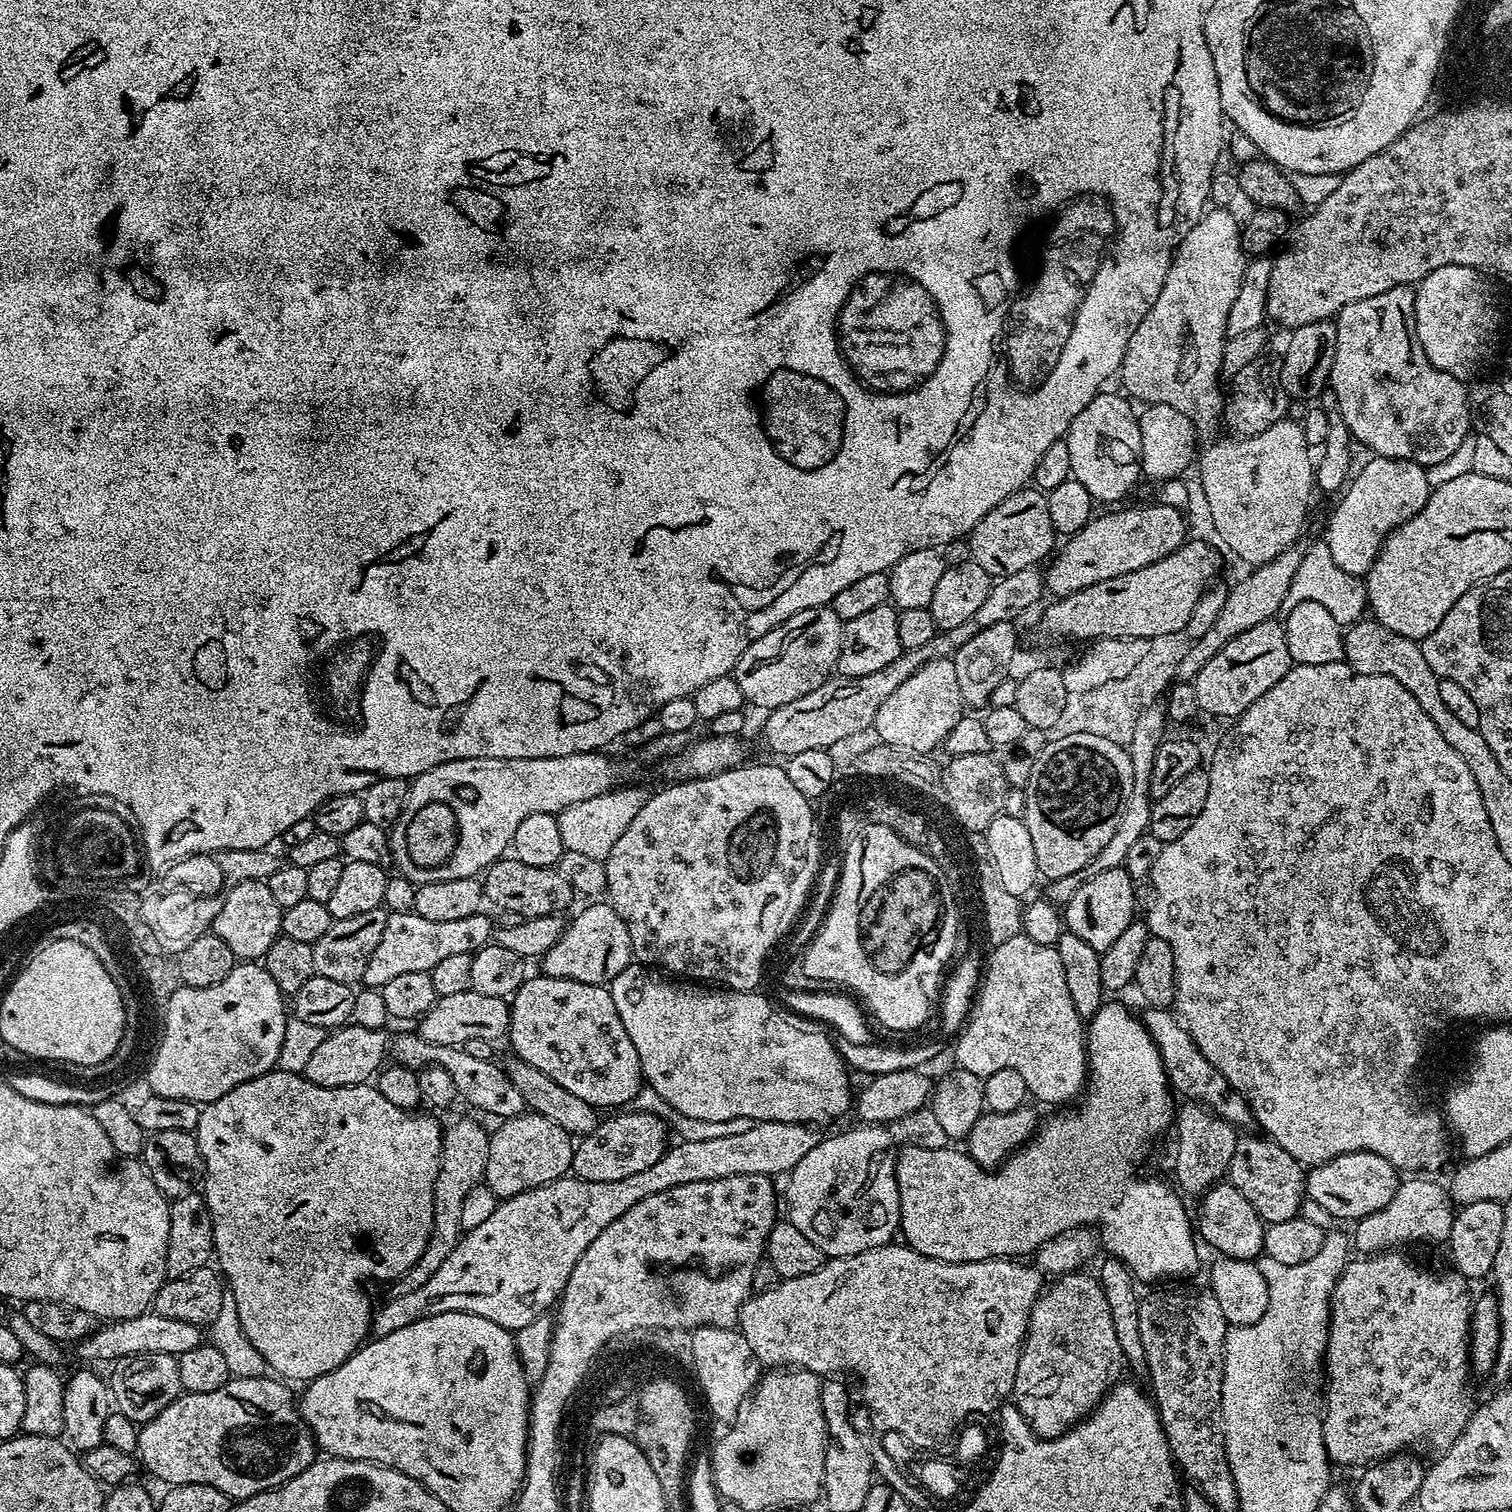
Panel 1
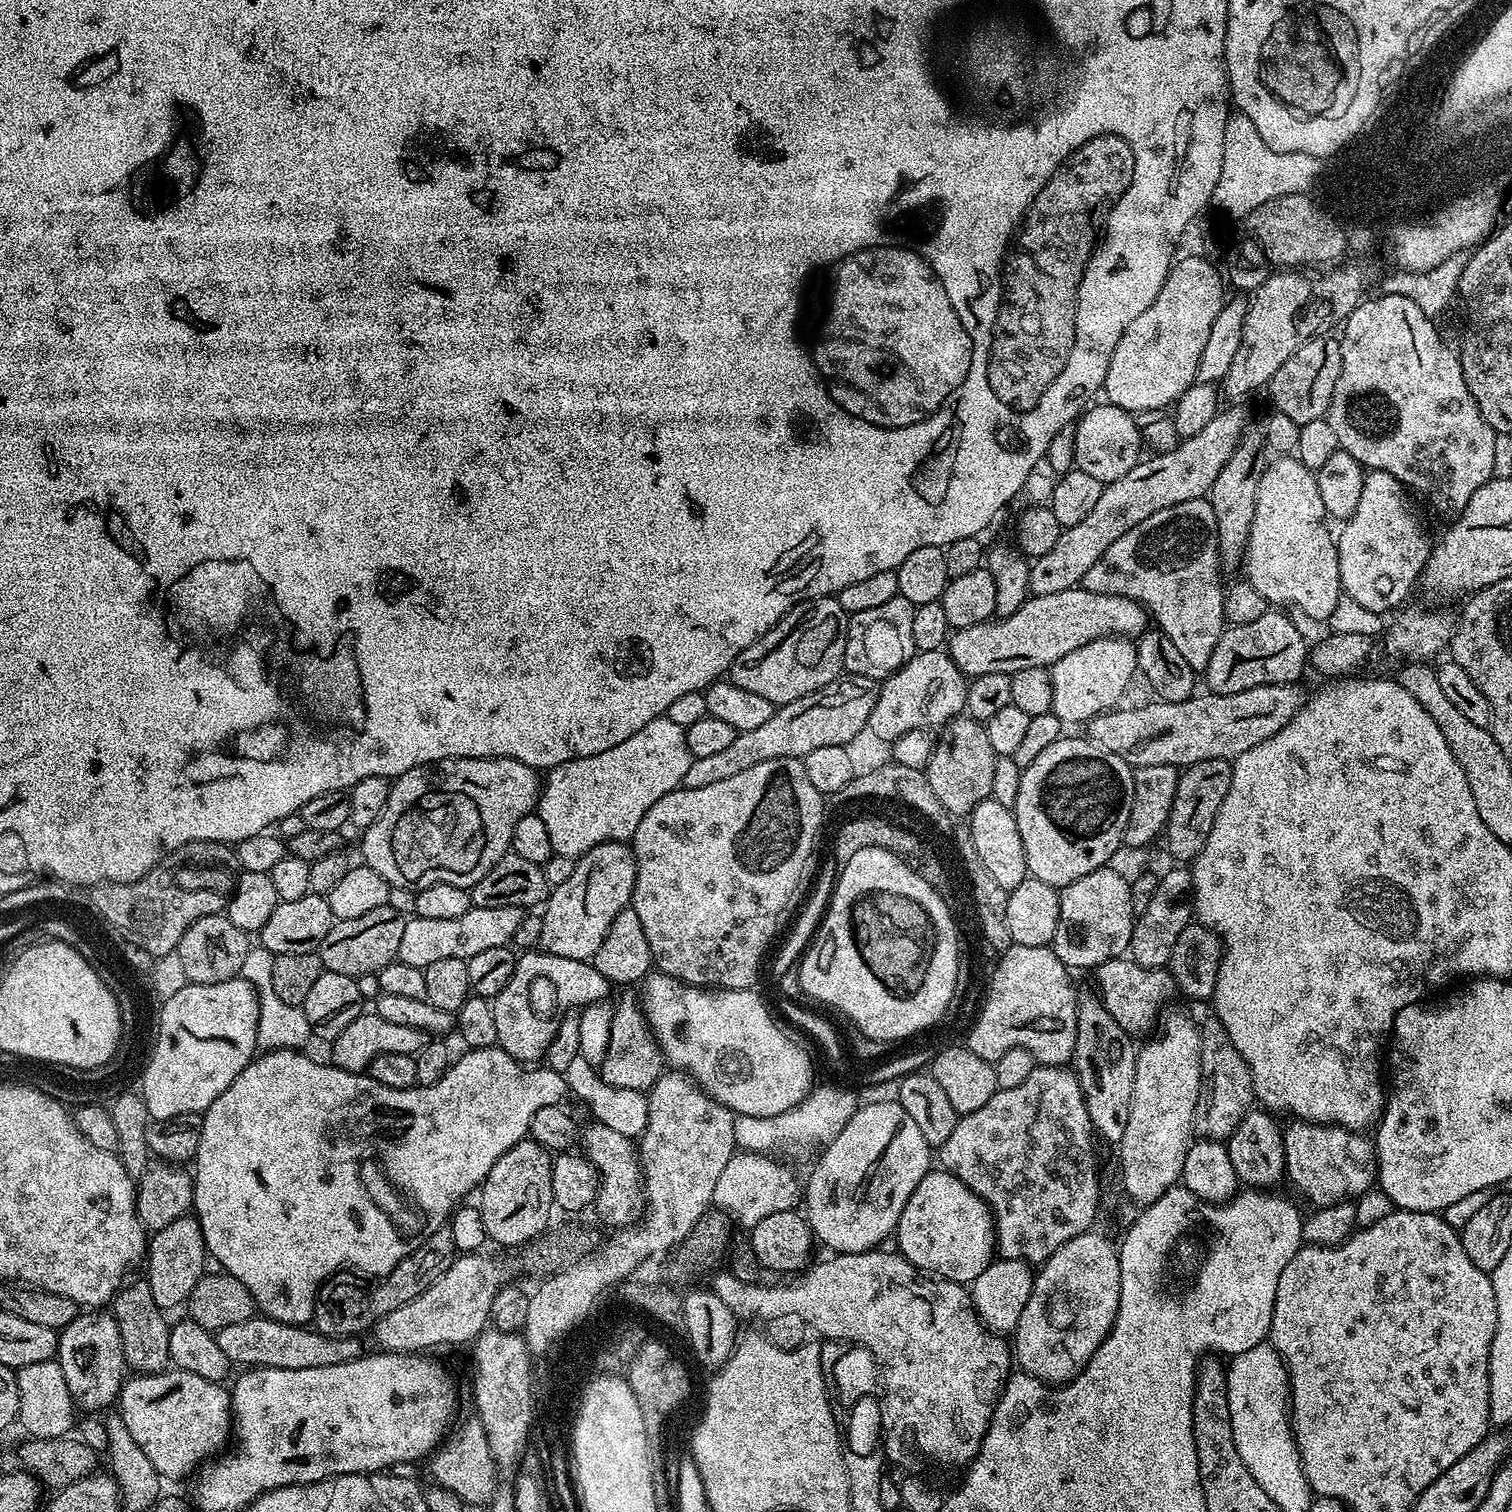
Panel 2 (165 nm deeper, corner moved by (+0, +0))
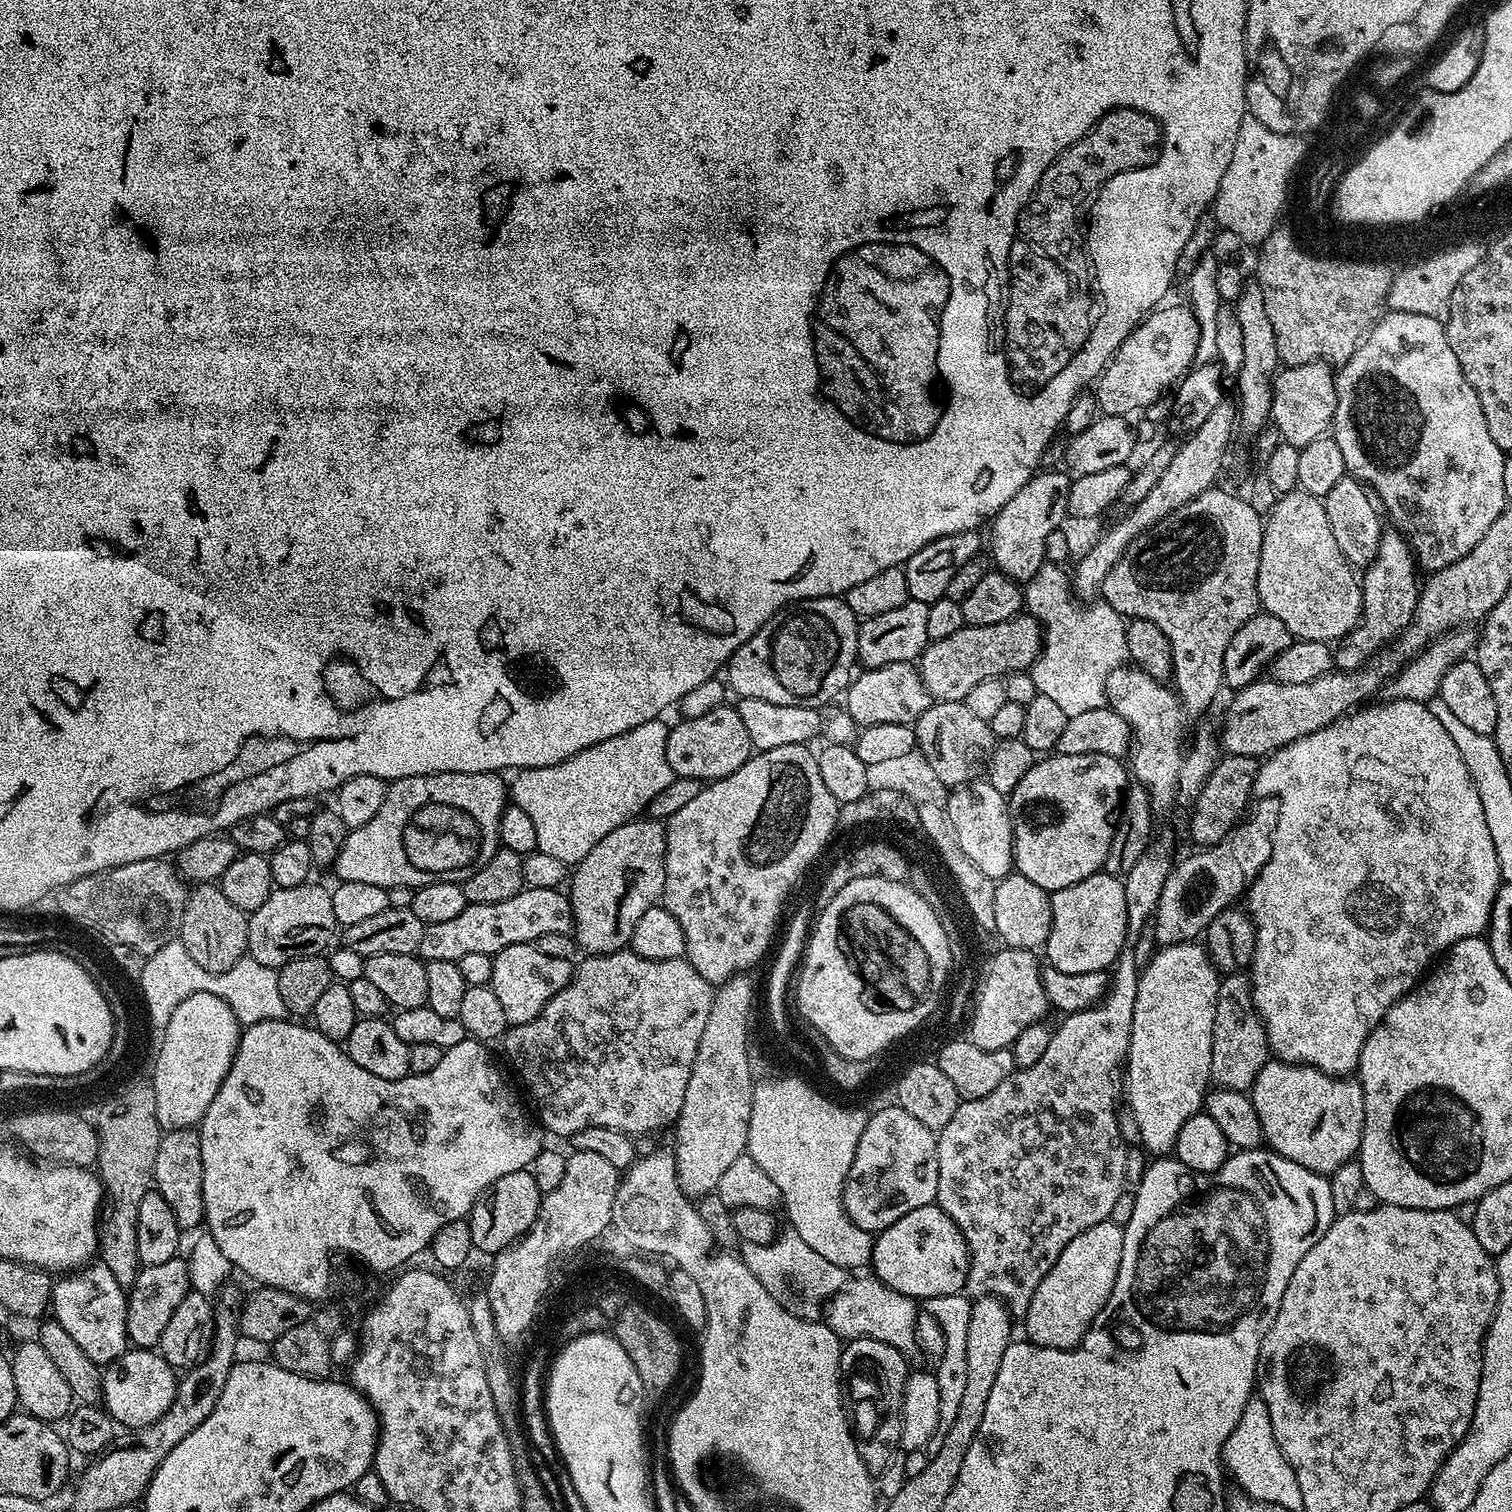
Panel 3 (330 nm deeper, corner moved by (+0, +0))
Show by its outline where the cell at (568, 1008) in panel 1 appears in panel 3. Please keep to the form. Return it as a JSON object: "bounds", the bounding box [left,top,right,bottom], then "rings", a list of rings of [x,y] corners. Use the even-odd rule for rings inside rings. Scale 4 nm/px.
{"bounds":[491,943,574,1026],"rings":[[[535,943],[515,944],[506,946],[506,950],[496,953],[492,957],[494,962],[494,974],[492,975],[491,988],[494,994],[498,994],[498,1003],[502,1005],[502,1011],[506,1014],[506,1022],[510,1026],[518,1024],[529,1024],[570,982],[572,970],[574,967],[572,960],[563,960],[562,958],[549,958],[542,954]]]}

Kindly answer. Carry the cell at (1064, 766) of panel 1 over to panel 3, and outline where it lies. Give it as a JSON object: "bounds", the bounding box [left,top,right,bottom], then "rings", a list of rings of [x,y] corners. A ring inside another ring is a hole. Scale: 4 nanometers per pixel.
{"bounds":[1007,754,1130,894],"rings":[[[1048,754],[1037,759],[1036,765],[1027,772],[1026,778],[1022,778],[1022,782],[1018,782],[1018,786],[1014,786],[1012,795],[1007,797],[1008,812],[1012,816],[1012,849],[1014,850],[1015,871],[1022,873],[1026,878],[1030,878],[1030,882],[1034,882],[1034,886],[1042,886],[1051,894],[1066,886],[1074,886],[1074,882],[1082,882],[1103,869],[1104,859],[1110,850],[1110,842],[1116,829],[1114,821],[1117,819],[1120,805],[1124,799],[1124,789],[1130,783],[1130,776],[1125,765],[1123,768],[1120,764],[1123,763],[1117,757],[1107,756],[1106,754],[1066,754],[1065,756]]]}

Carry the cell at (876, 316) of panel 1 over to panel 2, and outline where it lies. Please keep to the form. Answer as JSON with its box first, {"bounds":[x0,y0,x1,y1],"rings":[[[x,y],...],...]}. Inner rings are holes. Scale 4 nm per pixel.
{"bounds":[814,242,973,428],"rings":[[[889,242],[877,248],[863,248],[860,252],[855,252],[852,256],[847,256],[845,260],[841,260],[835,272],[836,281],[832,284],[832,301],[828,304],[828,313],[825,314],[824,325],[820,328],[820,341],[817,342],[816,348],[814,347],[814,363],[817,372],[830,385],[832,399],[840,407],[845,408],[850,415],[862,418],[871,424],[877,424],[879,428],[915,428],[927,416],[934,415],[949,400],[953,399],[957,388],[973,371],[973,333],[966,326],[962,326],[954,306],[950,306],[950,294],[946,294],[946,286],[942,286],[934,269],[920,257],[919,252],[907,246]]]}

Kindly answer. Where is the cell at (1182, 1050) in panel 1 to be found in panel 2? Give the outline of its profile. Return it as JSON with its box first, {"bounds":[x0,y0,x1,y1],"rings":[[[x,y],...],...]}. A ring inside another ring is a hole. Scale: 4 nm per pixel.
{"bounds":[1094,958,1176,1038],"rings":[[[1131,958],[1100,964],[1094,969],[1094,976],[1097,986],[1100,987],[1098,998],[1106,1006],[1110,1018],[1114,1018],[1114,1022],[1118,1022],[1118,1026],[1122,1026],[1122,1030],[1126,1030],[1133,1038],[1147,1037],[1157,1027],[1156,1011],[1159,1010],[1160,1003],[1167,998],[1168,992],[1176,992],[1176,983],[1172,981],[1167,967],[1138,966],[1138,962]]]}

